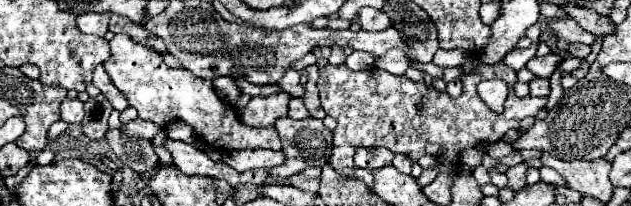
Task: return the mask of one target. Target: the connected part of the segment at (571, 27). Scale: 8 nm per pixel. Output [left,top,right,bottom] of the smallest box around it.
[548,18,596,46]

